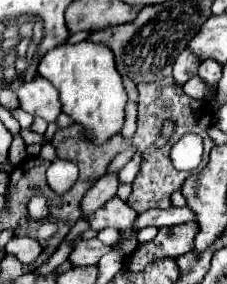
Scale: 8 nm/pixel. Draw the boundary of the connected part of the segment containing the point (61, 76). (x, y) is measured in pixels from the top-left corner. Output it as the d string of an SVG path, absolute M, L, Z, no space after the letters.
M79 42L79 44L61 44L49 50L37 66L37 74L47 78L59 92L63 112L79 126L83 126L83 136L91 144L101 146L111 136L119 134L125 122L125 104L127 92L123 88L121 76L115 70L113 52L103 44Z

